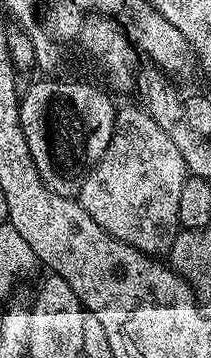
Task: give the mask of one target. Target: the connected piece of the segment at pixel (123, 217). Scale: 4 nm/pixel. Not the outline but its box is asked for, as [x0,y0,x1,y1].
[79,107,187,257]

